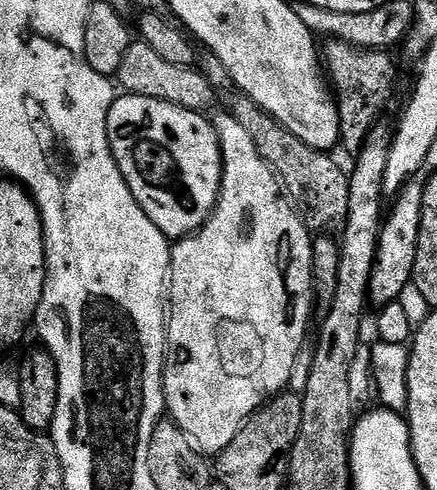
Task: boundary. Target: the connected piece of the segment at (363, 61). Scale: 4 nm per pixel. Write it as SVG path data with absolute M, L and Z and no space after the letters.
M338 38L328 39L324 44L323 66L339 112L340 145L357 152L366 138L374 133L376 126L373 125L376 124L377 117L393 98L393 89L397 86L397 66L393 63L392 53L384 50L364 50Z

